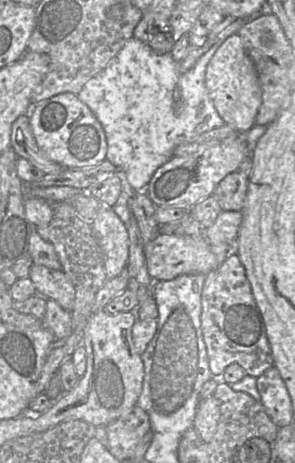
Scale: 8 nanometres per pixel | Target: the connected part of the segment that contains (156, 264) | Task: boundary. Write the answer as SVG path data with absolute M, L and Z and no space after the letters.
M159 233L154 239L144 245L147 271L153 280L171 280L180 275L202 274L218 268L231 254L234 245L220 244L212 247L203 235L186 236Z

